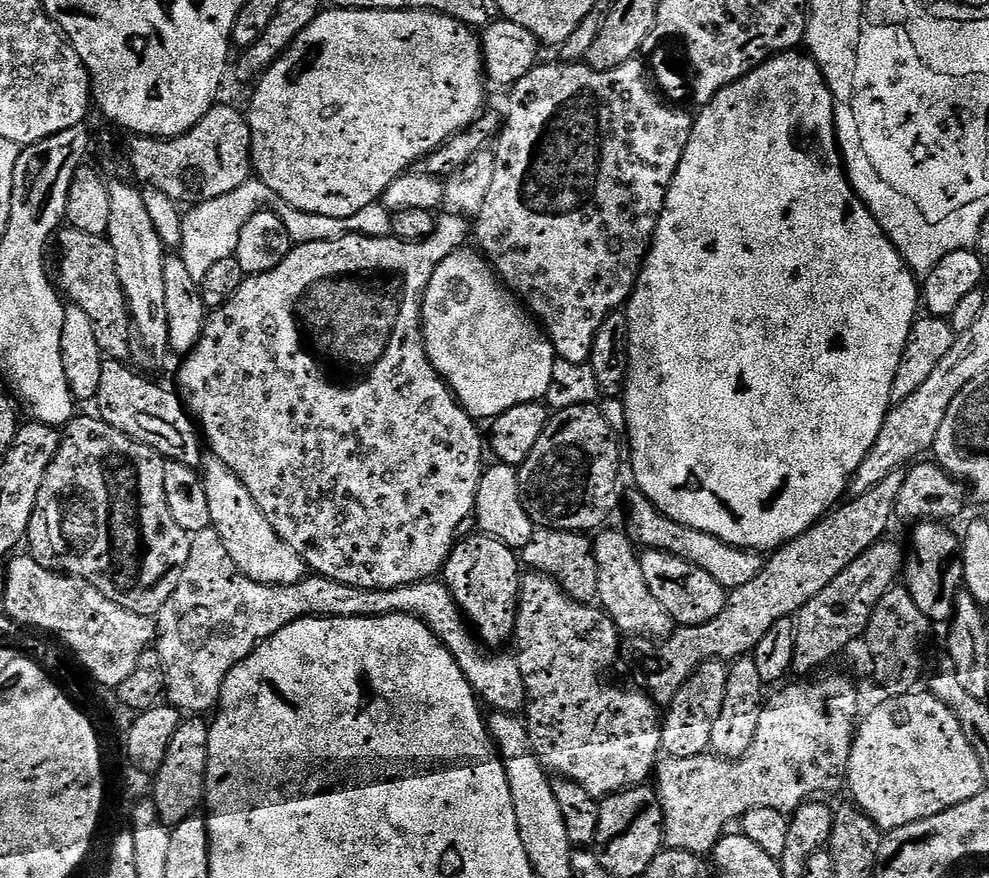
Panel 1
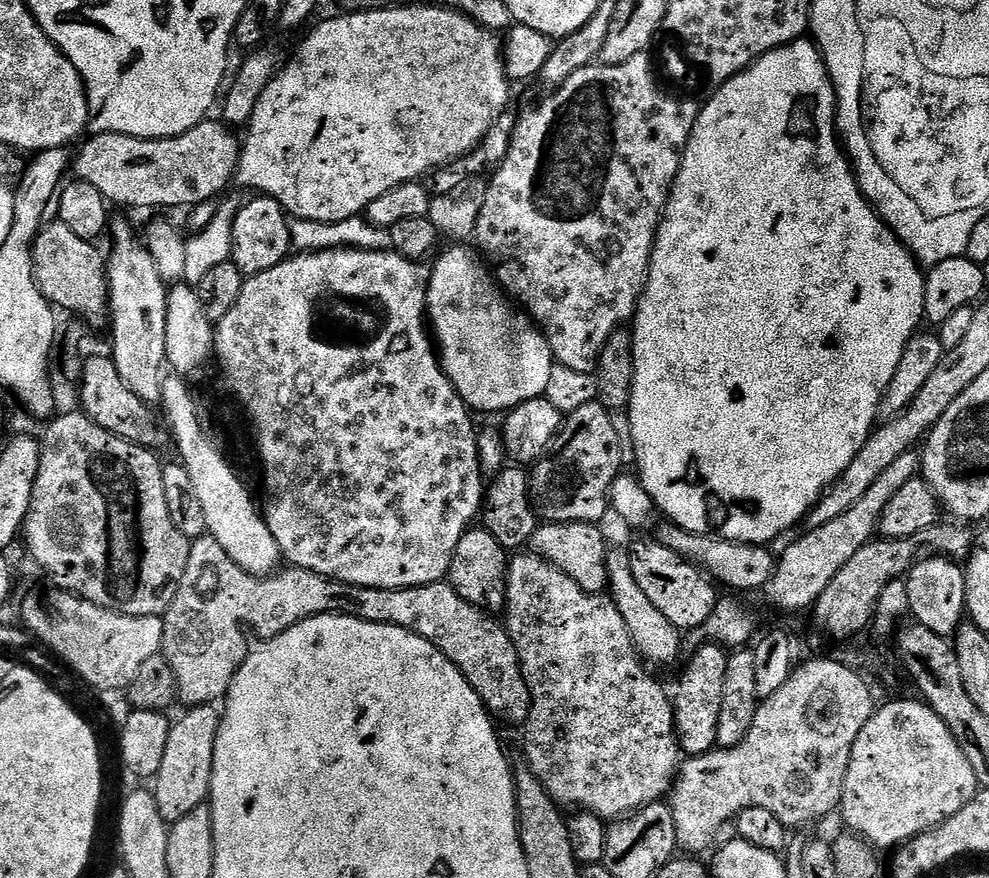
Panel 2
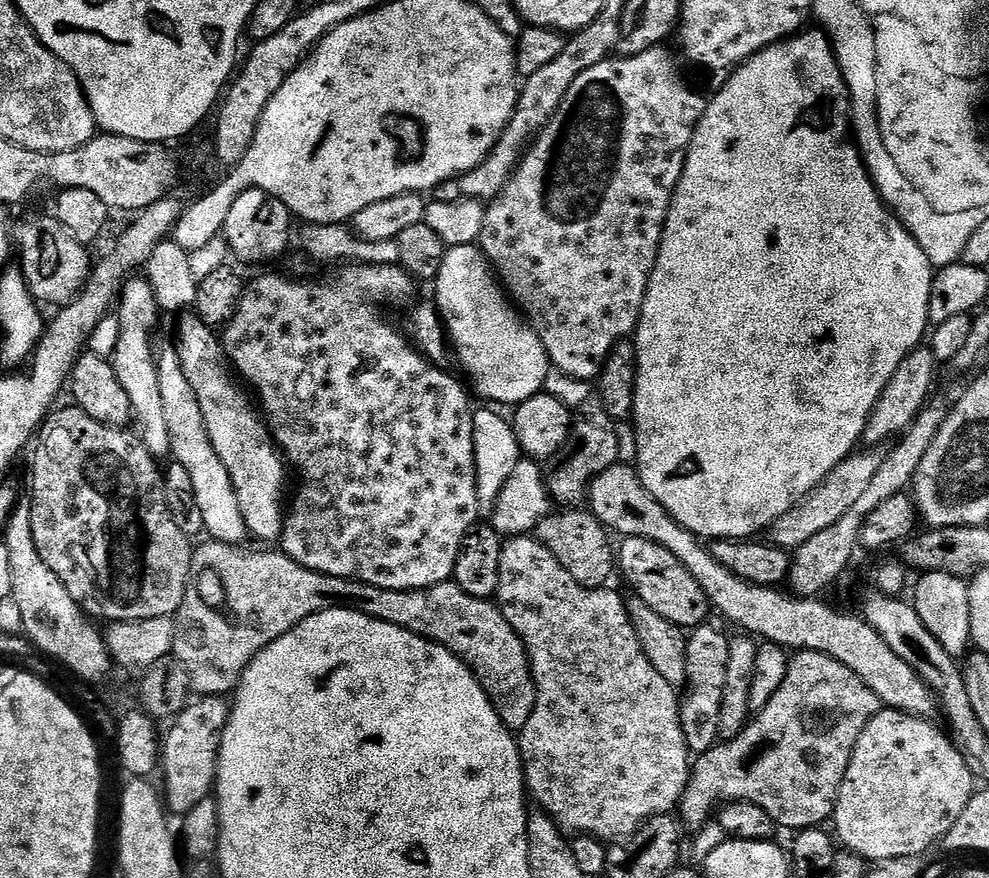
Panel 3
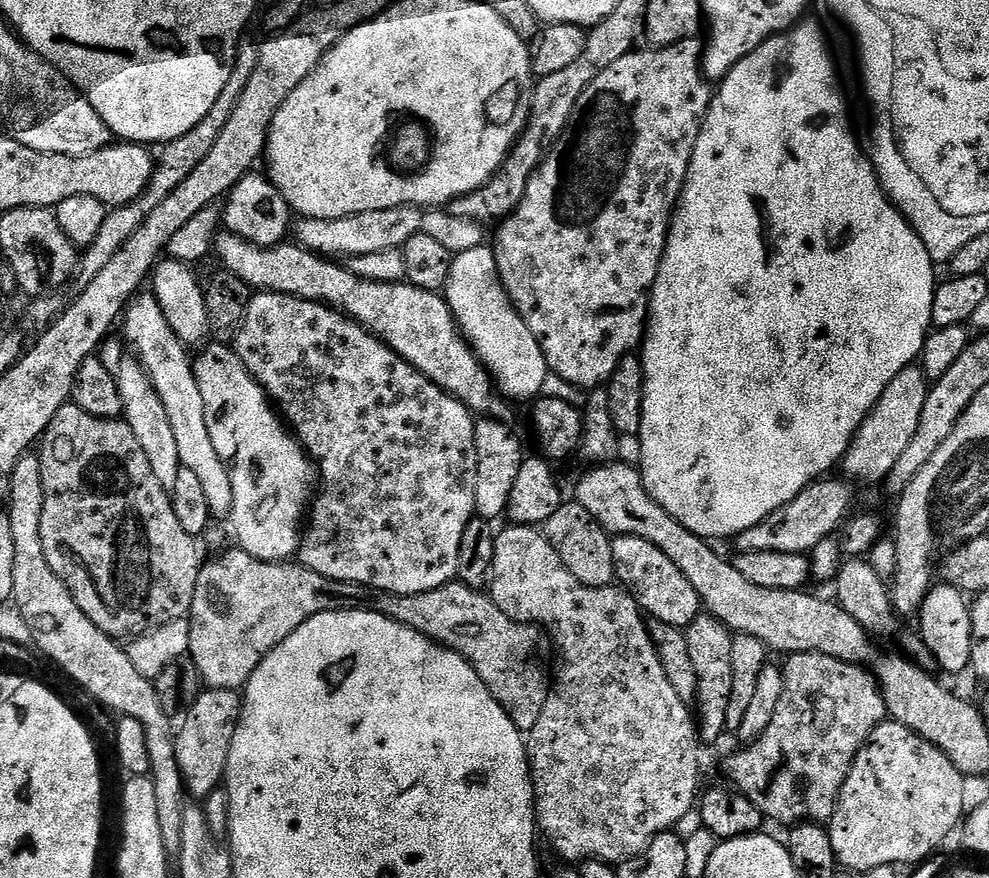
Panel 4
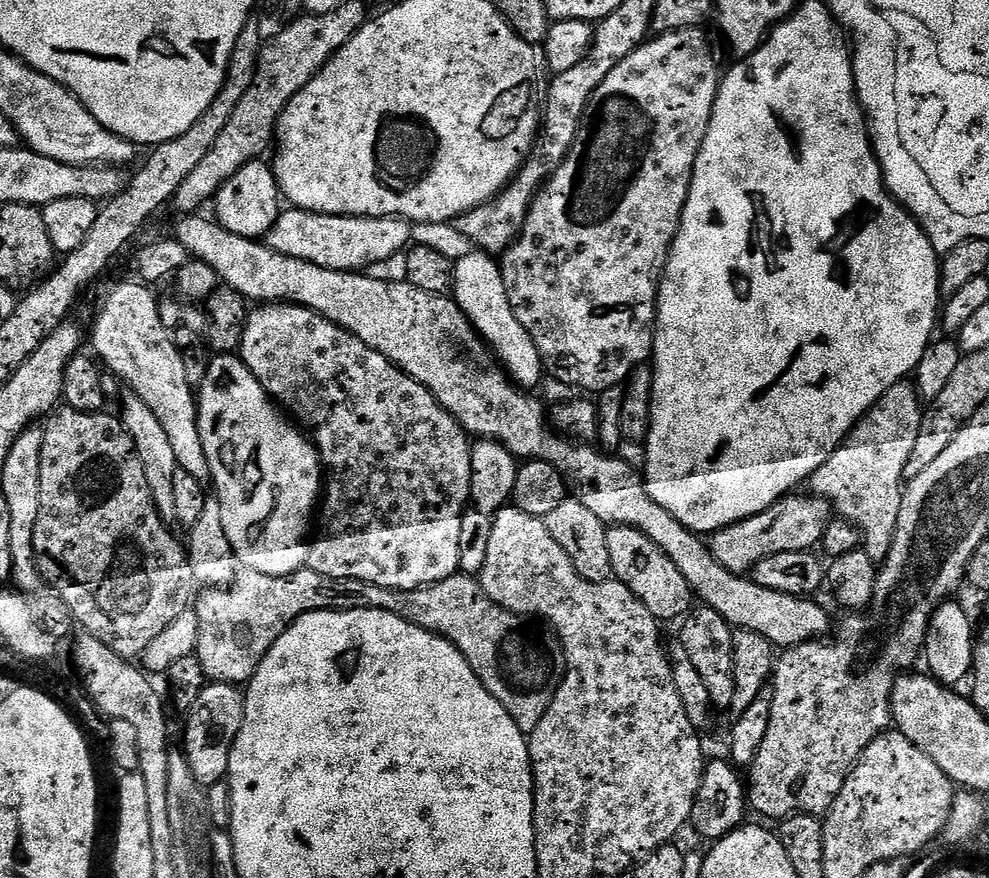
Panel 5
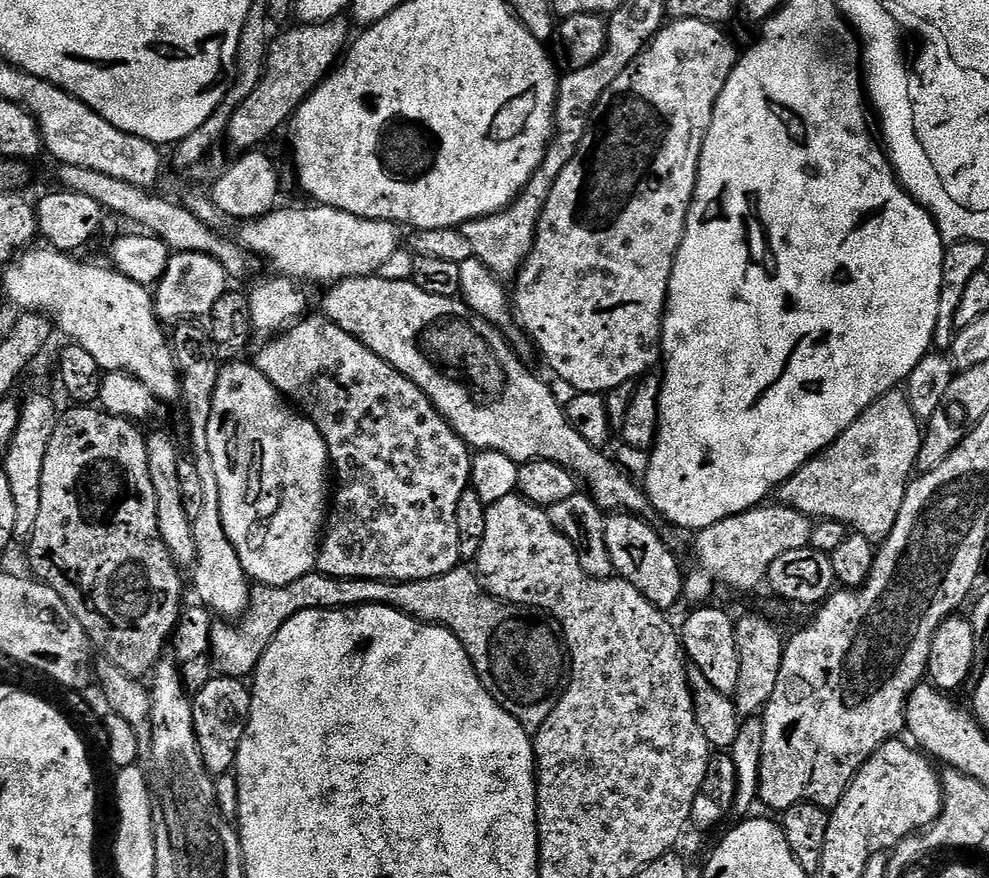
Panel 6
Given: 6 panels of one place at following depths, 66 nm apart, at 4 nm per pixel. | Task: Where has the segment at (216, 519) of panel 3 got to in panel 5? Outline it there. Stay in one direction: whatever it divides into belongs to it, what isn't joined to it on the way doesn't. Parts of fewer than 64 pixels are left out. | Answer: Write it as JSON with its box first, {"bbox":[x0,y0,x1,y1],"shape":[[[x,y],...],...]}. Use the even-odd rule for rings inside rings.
{"bbox":[90,283,212,482],"shape":[[[135,283],[116,284],[105,294],[96,312],[92,332],[90,328],[91,351],[109,373],[112,371],[118,379],[130,384],[135,395],[141,396],[148,403],[148,408],[158,414],[162,426],[166,426],[170,446],[174,446],[177,465],[201,482],[207,481],[212,476],[212,468],[202,446],[198,426],[198,396],[187,377],[184,355],[173,333],[163,325],[161,301],[152,293],[155,291],[143,283]]]}

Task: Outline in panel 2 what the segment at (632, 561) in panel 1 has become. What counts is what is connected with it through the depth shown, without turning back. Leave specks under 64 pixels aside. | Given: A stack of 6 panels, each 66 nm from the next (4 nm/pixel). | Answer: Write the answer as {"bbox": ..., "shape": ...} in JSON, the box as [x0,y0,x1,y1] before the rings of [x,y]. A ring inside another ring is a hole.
{"bbox":[607,547,682,665],"shape":[[[613,547],[608,554],[608,587],[607,595],[611,596],[622,622],[626,622],[626,630],[630,630],[630,638],[634,642],[637,652],[649,665],[672,664],[680,656],[680,640],[682,644],[681,629],[670,622],[670,618],[664,617],[654,602],[646,598],[646,593],[638,587],[634,579],[634,572],[630,570],[630,558],[622,547]]]}

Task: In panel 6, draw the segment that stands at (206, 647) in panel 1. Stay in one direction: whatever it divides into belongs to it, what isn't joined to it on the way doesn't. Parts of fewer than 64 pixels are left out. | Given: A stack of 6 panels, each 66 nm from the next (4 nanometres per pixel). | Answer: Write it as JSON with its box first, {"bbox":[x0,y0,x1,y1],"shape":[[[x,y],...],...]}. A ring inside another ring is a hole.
{"bbox":[210,566,572,734],"shape":[[[468,566],[451,568],[446,574],[429,580],[347,580],[324,576],[319,570],[306,573],[298,582],[290,582],[286,587],[256,586],[251,589],[251,604],[239,623],[216,622],[212,626],[212,647],[210,657],[215,671],[221,676],[248,678],[253,675],[270,642],[286,626],[294,614],[311,608],[357,608],[363,604],[381,604],[390,606],[402,614],[421,620],[424,624],[439,624],[450,630],[466,650],[482,686],[516,719],[530,734],[535,734],[550,718],[558,706],[562,694],[568,688],[572,678],[572,666],[568,645],[564,643],[564,632],[560,623],[552,616],[534,608],[525,608],[519,604],[501,603],[490,595],[481,584],[479,576]]]}

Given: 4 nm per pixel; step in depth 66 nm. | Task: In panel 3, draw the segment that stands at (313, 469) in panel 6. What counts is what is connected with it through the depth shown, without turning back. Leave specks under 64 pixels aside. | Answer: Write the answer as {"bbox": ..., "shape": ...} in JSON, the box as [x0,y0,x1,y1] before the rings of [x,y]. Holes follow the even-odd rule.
{"bbox":[174,314,286,541],"shape":[[[184,314],[179,319],[180,337],[175,337],[174,343],[182,374],[186,374],[191,388],[194,389],[194,398],[198,398],[198,406],[202,406],[202,418],[210,434],[210,442],[222,466],[226,466],[230,474],[230,482],[236,491],[244,523],[248,525],[249,533],[253,537],[279,541],[284,530],[286,512],[286,461],[277,448],[272,433],[268,431],[268,425],[262,419],[257,405],[253,401],[252,405],[248,401],[249,393],[236,385],[237,377],[230,367],[221,337],[195,314]]]}

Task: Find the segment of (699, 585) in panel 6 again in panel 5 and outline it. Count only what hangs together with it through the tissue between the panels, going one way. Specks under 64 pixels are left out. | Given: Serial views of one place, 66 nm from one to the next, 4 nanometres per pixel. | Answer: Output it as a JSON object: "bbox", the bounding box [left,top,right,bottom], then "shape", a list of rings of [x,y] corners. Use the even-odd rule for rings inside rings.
{"bbox":[710,494,834,574],"shape":[[[789,494],[783,500],[762,510],[762,514],[754,514],[742,522],[711,533],[710,547],[714,558],[718,558],[718,562],[722,562],[726,570],[748,574],[754,565],[762,562],[762,558],[815,549],[821,543],[828,524],[834,519],[834,509],[818,495],[796,495],[800,494]]]}

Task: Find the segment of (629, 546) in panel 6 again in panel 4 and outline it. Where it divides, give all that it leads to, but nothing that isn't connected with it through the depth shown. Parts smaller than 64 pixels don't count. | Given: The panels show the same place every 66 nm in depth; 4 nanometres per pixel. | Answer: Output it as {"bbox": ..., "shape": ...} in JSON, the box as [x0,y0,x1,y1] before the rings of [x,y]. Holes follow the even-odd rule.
{"bbox":[612,536,702,630],"shape":[[[617,536],[612,541],[612,549],[616,580],[651,619],[687,630],[694,618],[702,615],[702,605],[694,586],[690,586],[686,574],[682,574],[682,570],[678,570],[678,566],[674,566],[658,546],[654,546],[654,542],[646,542],[646,538]]]}

